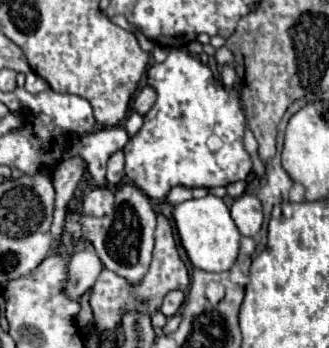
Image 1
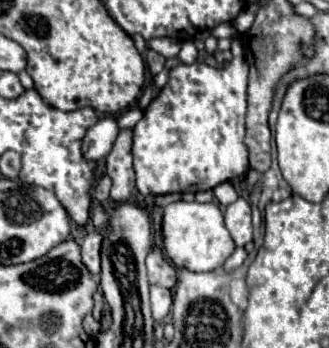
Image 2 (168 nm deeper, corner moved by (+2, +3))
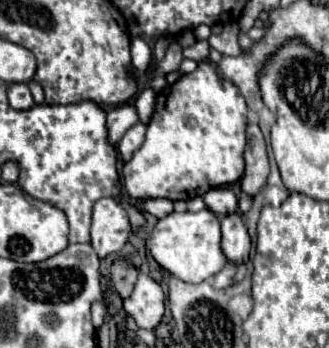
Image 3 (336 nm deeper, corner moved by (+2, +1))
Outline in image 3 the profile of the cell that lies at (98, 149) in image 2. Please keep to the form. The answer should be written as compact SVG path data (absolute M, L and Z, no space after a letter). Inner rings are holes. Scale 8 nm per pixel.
M132 103L118 105L108 111L108 137L112 145L118 145L122 135L138 123L138 111Z

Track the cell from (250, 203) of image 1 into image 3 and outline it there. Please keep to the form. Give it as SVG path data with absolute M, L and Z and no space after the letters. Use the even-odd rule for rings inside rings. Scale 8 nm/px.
M238 213L226 215L222 221L222 253L226 255L226 261L230 263L244 263L248 261L250 251L250 237L244 227L244 221Z

